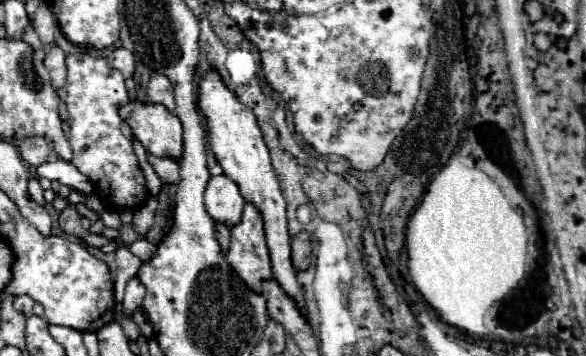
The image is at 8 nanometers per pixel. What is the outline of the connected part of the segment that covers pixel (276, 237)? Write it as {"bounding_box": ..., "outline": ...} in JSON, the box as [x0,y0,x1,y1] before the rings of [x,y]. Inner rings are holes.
{"bounding_box":[197,69,305,311],"outline":[[[209,69],[201,81],[199,81],[199,95],[197,95],[197,105],[201,113],[207,119],[207,139],[211,145],[211,151],[215,153],[217,161],[223,167],[223,173],[233,179],[241,191],[241,195],[251,201],[263,215],[265,223],[265,235],[267,235],[267,247],[271,255],[271,265],[273,265],[273,277],[275,281],[283,287],[283,291],[297,301],[297,307],[305,311],[305,301],[303,301],[303,291],[297,283],[295,277],[295,267],[291,263],[291,239],[287,233],[287,217],[285,217],[285,199],[281,195],[281,187],[277,181],[277,175],[271,167],[271,157],[267,151],[267,145],[261,137],[257,119],[249,107],[245,107],[237,95],[223,83],[221,75],[217,69]]]}

